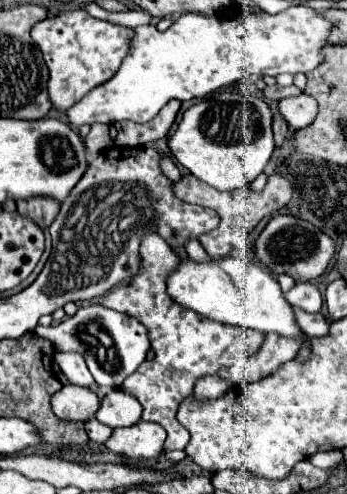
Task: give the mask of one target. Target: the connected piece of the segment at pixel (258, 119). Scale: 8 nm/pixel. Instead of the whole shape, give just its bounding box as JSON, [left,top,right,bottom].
[169,92,273,190]

